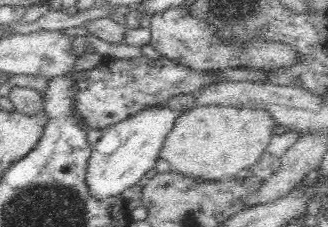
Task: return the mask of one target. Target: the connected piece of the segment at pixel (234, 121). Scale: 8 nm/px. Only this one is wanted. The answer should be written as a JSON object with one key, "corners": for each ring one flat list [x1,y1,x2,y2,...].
{"corners":[[197,106,176,118,174,127,165,137,159,156,170,164,172,171,184,177,201,177,215,182,230,179,258,162,272,139,275,125,276,121,269,111,231,106]]}

